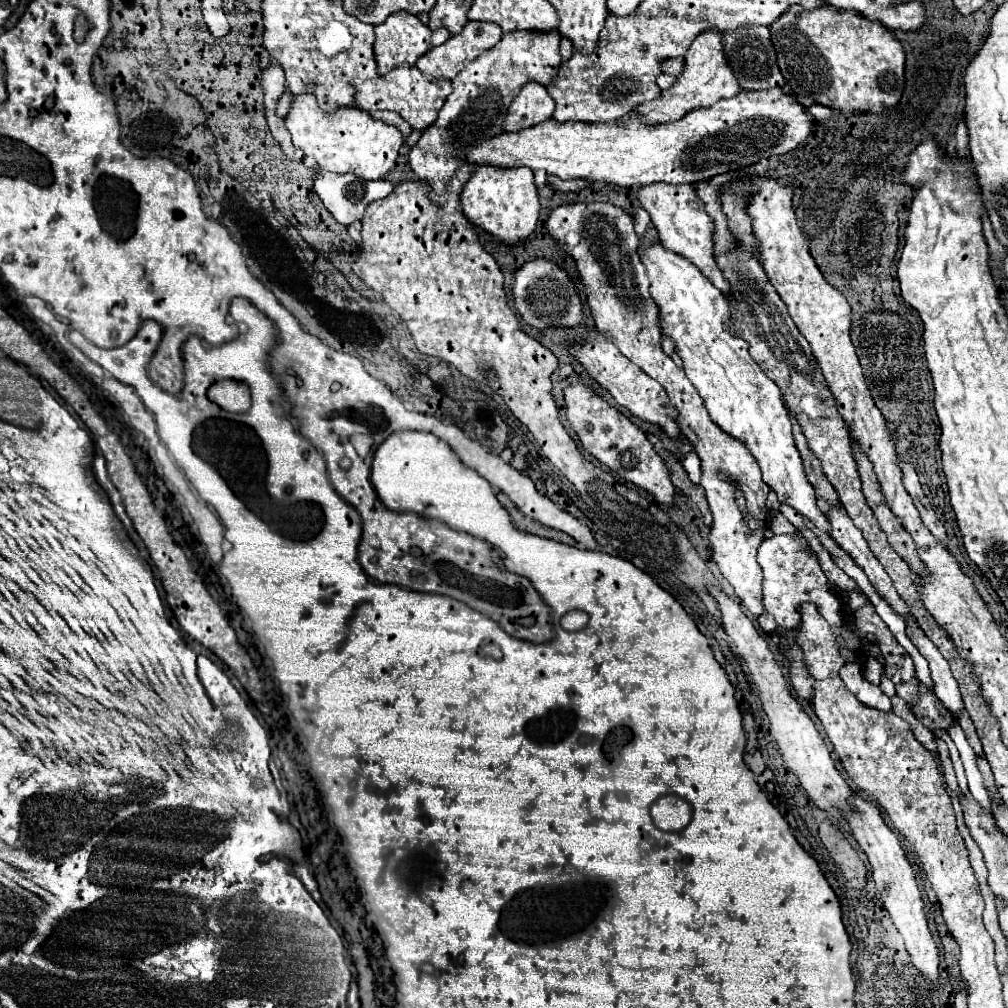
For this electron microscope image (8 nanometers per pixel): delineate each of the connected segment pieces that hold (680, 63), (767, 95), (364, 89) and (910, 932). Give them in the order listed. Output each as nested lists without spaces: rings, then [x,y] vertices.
[[[668,59],[668,63],[664,63],[664,73],[668,75],[682,75],[684,73],[684,59]]]
[[[780,89],[766,91],[742,91],[736,97],[720,99],[710,107],[698,107],[688,111],[682,119],[672,123],[648,123],[644,115],[630,115],[626,121],[598,121],[598,123],[560,123],[556,119],[548,119],[540,125],[522,129],[518,133],[502,133],[496,139],[484,141],[480,147],[468,151],[470,163],[490,163],[496,167],[520,167],[526,165],[530,169],[544,169],[548,175],[556,175],[560,179],[584,179],[590,183],[608,183],[620,187],[646,187],[654,183],[698,183],[708,181],[722,173],[734,173],[742,167],[754,165],[760,159],[768,159],[772,155],[784,155],[802,143],[810,133],[810,119],[806,109],[792,97],[782,93]]]
[[[402,63],[402,67],[400,65],[394,67],[388,75],[378,77],[378,79],[364,79],[364,81],[356,79],[354,81],[354,99],[360,109],[396,111],[414,129],[420,129],[420,131],[430,127],[436,121],[436,115],[450,93],[452,93],[452,83],[448,79],[444,79],[444,77],[432,79],[430,75],[420,73],[414,65],[408,65],[408,63]]]
[[[854,795],[852,805],[858,811],[858,817],[850,819],[850,829],[852,829],[854,839],[862,847],[862,851],[868,855],[868,861],[872,865],[872,879],[876,879],[874,883],[876,883],[876,889],[880,891],[882,903],[884,903],[886,911],[890,913],[892,923],[896,925],[898,933],[902,935],[902,939],[906,943],[906,949],[912,957],[912,965],[920,973],[924,973],[934,985],[938,985],[938,979],[940,979],[938,947],[936,947],[936,943],[932,939],[932,933],[928,929],[928,923],[926,923],[924,903],[922,903],[922,897],[920,897],[920,889],[918,889],[918,883],[916,883],[914,869],[908,863],[908,859],[904,855],[904,849],[900,847],[898,837],[884,823],[878,807],[874,803],[866,801],[860,795]]]

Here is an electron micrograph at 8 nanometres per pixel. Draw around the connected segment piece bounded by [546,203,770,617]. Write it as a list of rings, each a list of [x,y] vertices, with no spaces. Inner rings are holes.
[[[572,203],[556,207],[548,217],[548,231],[560,241],[560,247],[576,259],[576,269],[586,287],[588,307],[594,315],[600,333],[608,335],[622,355],[638,365],[646,375],[656,379],[668,395],[670,407],[678,411],[676,423],[684,437],[690,439],[694,451],[702,461],[702,481],[706,491],[714,523],[710,529],[712,559],[742,599],[744,607],[752,615],[762,615],[762,567],[756,561],[756,553],[766,533],[766,497],[770,487],[762,479],[762,471],[748,451],[746,443],[722,431],[708,415],[704,399],[698,395],[684,369],[678,367],[660,345],[660,309],[650,295],[650,281],[642,259],[638,255],[640,239],[634,233],[632,217],[612,203]],[[736,491],[744,495],[746,511],[760,523],[752,533],[744,521],[744,511],[736,501]]]

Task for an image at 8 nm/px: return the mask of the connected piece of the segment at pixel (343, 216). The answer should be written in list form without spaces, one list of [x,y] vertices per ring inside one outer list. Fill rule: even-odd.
[[[318,171],[314,175],[314,191],[320,195],[326,209],[342,225],[362,221],[368,203],[390,195],[394,185],[390,181],[368,181],[352,173]]]

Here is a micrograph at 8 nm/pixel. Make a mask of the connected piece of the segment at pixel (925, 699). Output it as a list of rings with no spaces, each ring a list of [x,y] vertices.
[[[922,685],[922,687],[920,687],[920,693],[922,693],[920,703],[916,703],[916,705],[912,705],[912,707],[910,707],[910,709],[912,709],[912,713],[916,713],[916,715],[924,715],[924,717],[928,719],[928,721],[924,721],[924,725],[926,725],[926,727],[930,727],[930,725],[934,723],[936,727],[948,729],[950,719],[944,719],[944,717],[940,717],[940,715],[938,715],[936,699],[934,699],[934,695],[928,691],[928,687],[926,687],[926,685]]]

